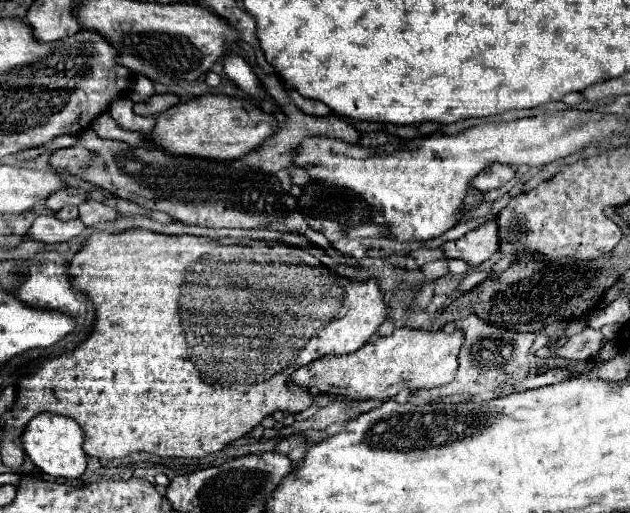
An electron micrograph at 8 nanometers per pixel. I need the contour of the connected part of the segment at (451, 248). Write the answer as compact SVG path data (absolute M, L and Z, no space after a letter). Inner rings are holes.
M487 221L465 237L443 243L443 253L447 259L463 259L475 269L485 263L495 251L499 251L497 241L497 225L495 221Z

